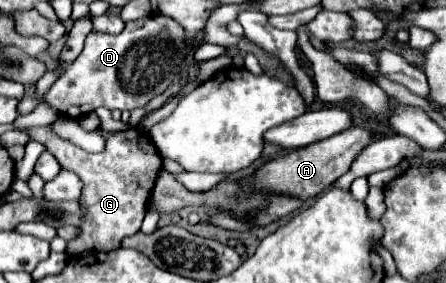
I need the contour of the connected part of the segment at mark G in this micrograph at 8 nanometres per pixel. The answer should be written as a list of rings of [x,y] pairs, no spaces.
[[[47,126],[29,128],[27,132],[31,140],[41,142],[59,160],[63,170],[75,172],[83,182],[83,190],[79,196],[81,206],[79,234],[68,242],[66,248],[68,256],[75,258],[79,254],[95,250],[105,252],[117,250],[123,238],[133,236],[141,228],[149,192],[161,170],[161,156],[153,146],[149,134],[145,134],[141,128],[133,128],[127,132],[109,132],[105,150],[99,154],[89,154],[83,148],[61,140],[59,136],[49,132]]]

